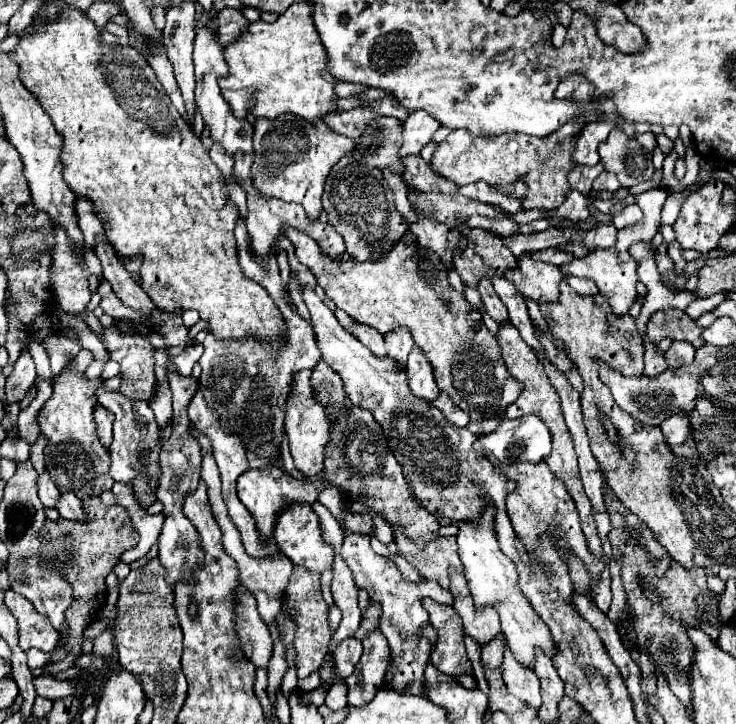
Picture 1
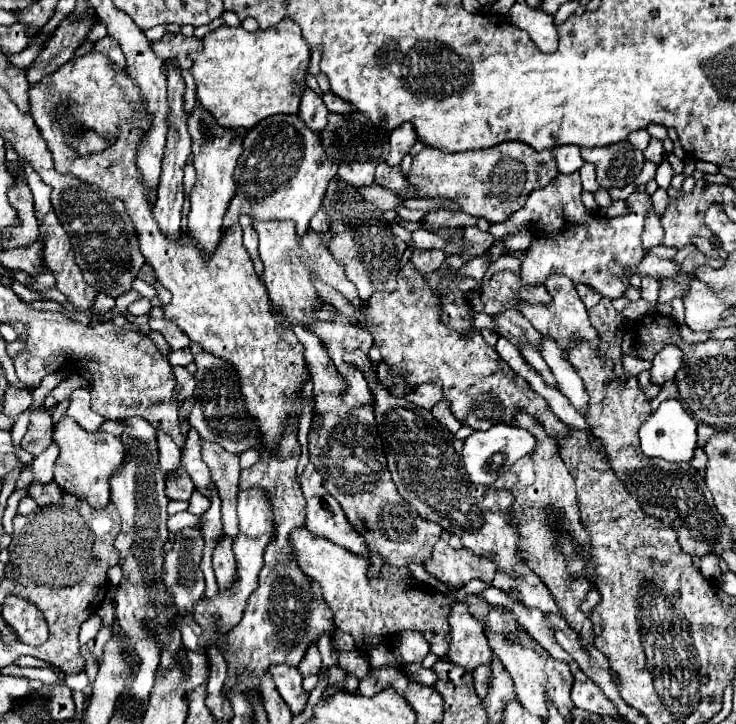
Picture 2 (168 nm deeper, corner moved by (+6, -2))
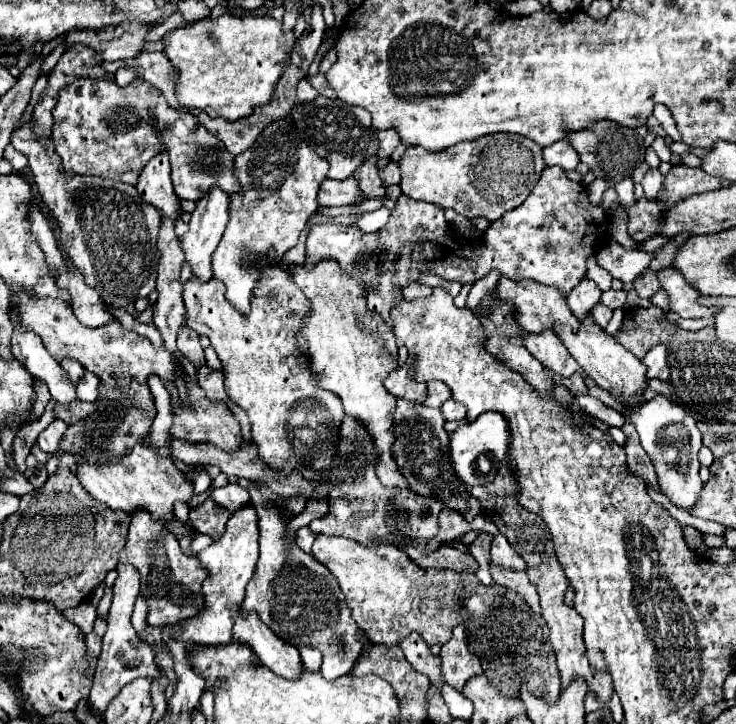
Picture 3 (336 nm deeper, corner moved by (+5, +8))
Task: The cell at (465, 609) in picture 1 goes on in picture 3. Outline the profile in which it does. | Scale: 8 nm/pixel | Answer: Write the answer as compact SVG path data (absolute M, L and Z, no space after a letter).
M464 624L456 626L452 632L452 638L442 646L442 652L440 652L444 680L456 690L462 690L468 678L482 672L482 658L468 650L466 632L468 630Z

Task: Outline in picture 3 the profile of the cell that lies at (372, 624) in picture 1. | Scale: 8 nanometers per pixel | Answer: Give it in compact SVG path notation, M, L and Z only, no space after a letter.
M316 534L312 554L334 574L354 622L374 644L398 646L414 630L430 646L444 644L452 628L466 622L470 640L478 640L482 646L484 672L502 692L518 694L520 682L528 682L530 678L528 690L532 694L544 696L548 702L558 698L560 674L548 638L550 628L516 592L498 584L476 584L476 576L472 574L460 576L450 570L424 570L416 562L410 562L398 546L390 546L388 542L382 546L364 546L350 538Z

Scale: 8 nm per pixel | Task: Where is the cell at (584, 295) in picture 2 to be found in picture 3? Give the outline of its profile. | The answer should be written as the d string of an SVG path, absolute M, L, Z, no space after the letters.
M582 280L570 294L568 294L568 306L576 314L576 318L582 318L588 310L592 310L600 302L600 288L592 280Z

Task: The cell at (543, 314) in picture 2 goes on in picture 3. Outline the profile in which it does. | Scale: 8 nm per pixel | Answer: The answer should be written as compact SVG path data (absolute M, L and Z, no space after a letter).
M586 314L580 320L578 330L572 330L570 326L562 326L562 324L554 324L552 330L562 340L562 344L568 348L568 352L574 356L574 360L582 366L582 370L588 372L590 378L600 388L608 390L614 396L622 396L624 402L630 402L630 404L642 402L642 392L646 388L646 368L634 354L618 346L618 342L604 328L600 328L590 314Z

